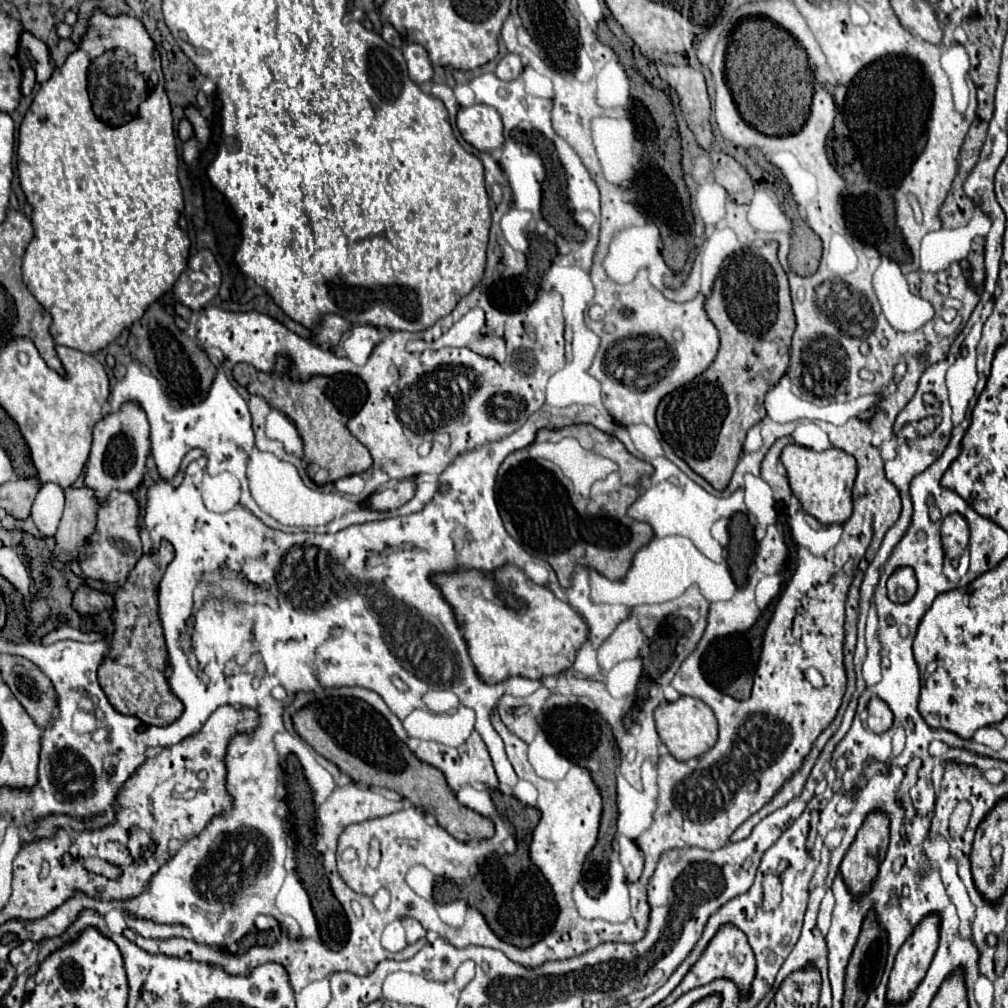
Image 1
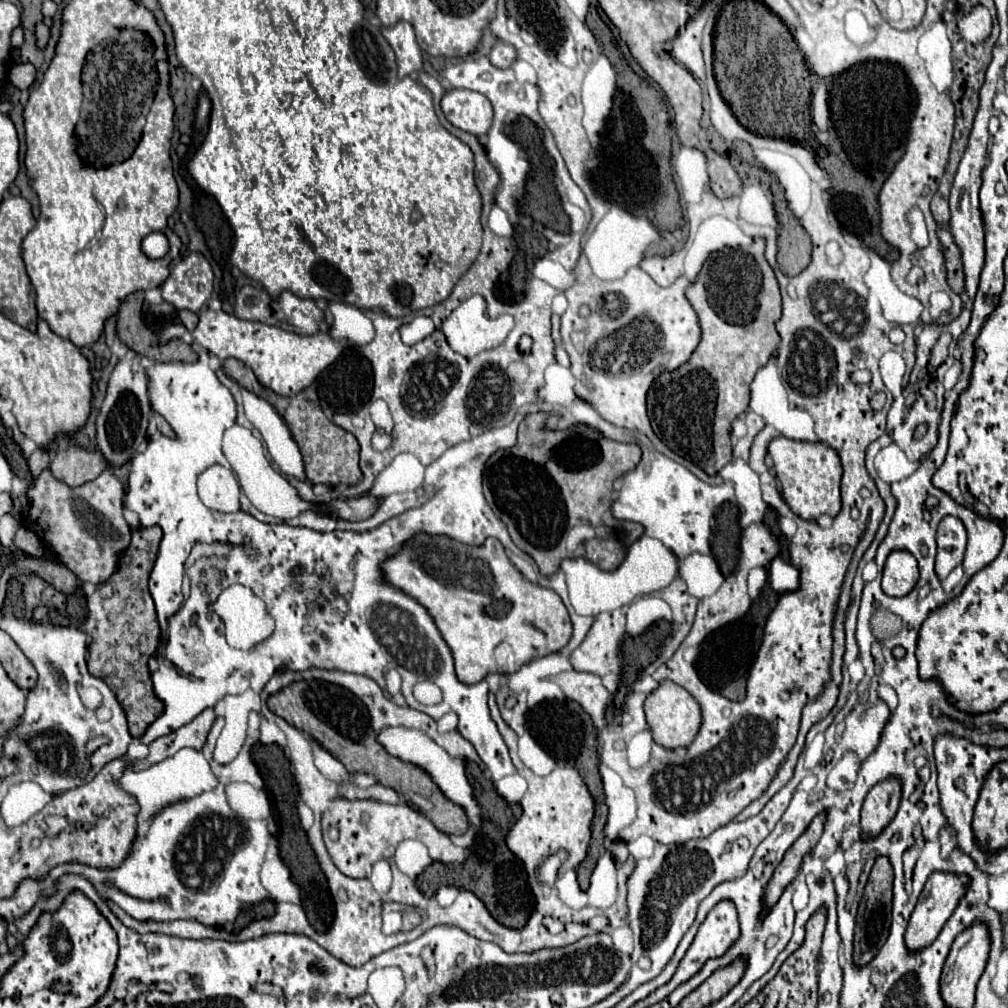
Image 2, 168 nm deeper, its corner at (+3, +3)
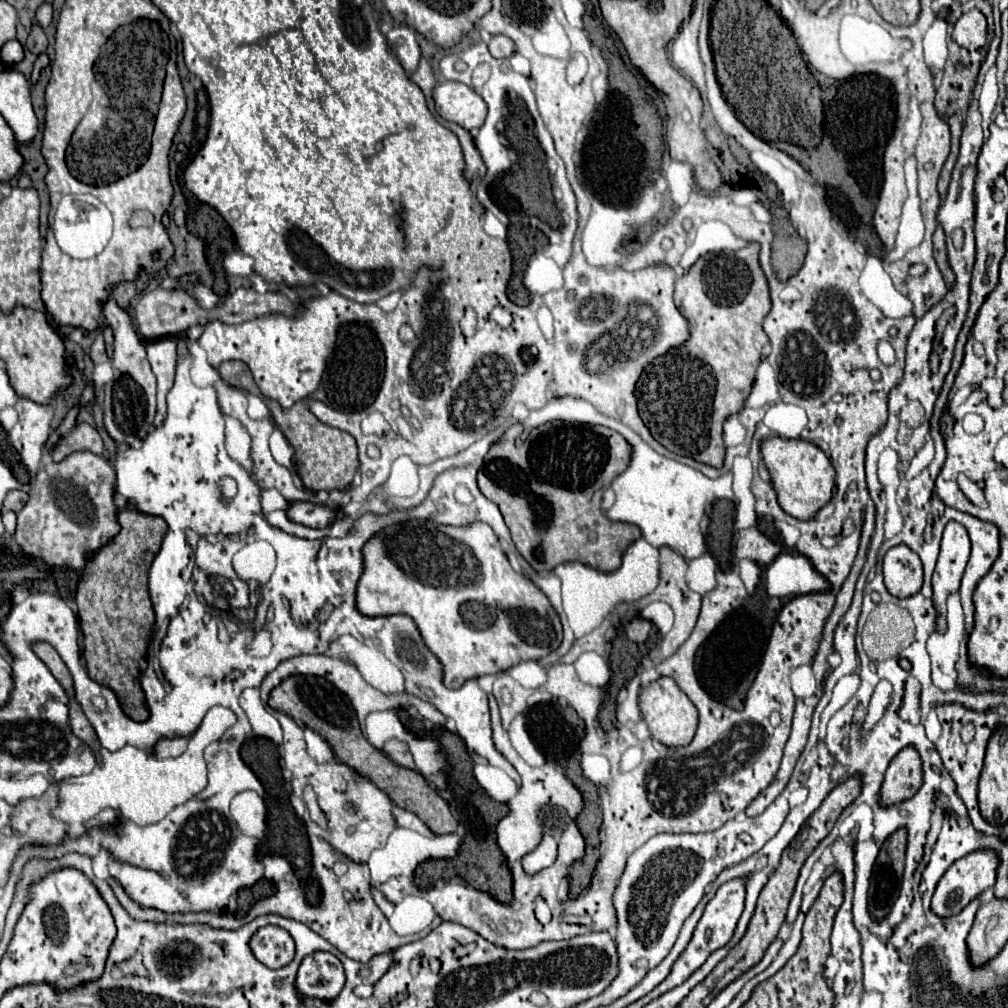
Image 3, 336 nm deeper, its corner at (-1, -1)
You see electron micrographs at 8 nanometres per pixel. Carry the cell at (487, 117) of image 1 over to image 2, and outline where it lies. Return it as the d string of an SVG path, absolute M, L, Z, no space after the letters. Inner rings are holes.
M466 88L448 90L440 102L440 108L450 124L474 136L486 134L492 126L492 104L480 92Z

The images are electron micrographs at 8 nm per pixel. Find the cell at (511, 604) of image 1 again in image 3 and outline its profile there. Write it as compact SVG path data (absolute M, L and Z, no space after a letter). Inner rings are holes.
M410 520L378 532L364 546L364 574L358 582L356 606L366 616L404 612L412 616L428 648L444 664L446 688L460 688L470 678L506 672L524 660L540 660L562 644L562 624L546 594L510 566L492 528L484 522L470 526L440 526L430 520Z

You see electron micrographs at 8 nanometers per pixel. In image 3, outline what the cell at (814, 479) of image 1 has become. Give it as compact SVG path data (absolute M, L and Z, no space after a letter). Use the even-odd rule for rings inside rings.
M774 436L762 440L762 458L770 470L778 504L790 516L798 520L812 520L818 510L830 502L836 486L836 470L830 464L830 458L816 444Z

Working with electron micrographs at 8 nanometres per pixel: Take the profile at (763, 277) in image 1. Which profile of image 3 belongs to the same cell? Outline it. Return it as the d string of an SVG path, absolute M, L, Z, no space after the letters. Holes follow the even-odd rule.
M752 242L738 252L718 252L702 256L678 282L674 300L684 318L690 322L690 340L676 354L656 358L640 376L636 396L640 404L640 416L652 436L670 452L690 456L696 462L722 468L726 448L722 442L722 424L728 416L738 414L750 394L754 374L764 358L764 348L770 344L762 322L772 308L768 280L758 262L760 244Z

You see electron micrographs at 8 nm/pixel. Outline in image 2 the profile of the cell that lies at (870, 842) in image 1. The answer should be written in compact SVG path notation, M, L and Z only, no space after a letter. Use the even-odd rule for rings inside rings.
M894 776L872 786L862 806L862 820L860 820L862 834L870 836L880 834L892 822L900 806L900 796L902 796L902 784Z

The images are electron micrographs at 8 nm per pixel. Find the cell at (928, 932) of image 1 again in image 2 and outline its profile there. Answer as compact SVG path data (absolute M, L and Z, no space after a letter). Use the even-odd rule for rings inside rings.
M934 872L934 874L930 874L930 878L928 878L928 882L926 882L926 886L924 886L920 898L918 898L918 904L912 912L912 918L908 922L906 946L910 950L920 950L920 948L930 946L936 940L936 936L940 934L946 920L956 910L958 902L964 898L966 890L968 890L968 876L964 876L964 874L954 874L954 872Z

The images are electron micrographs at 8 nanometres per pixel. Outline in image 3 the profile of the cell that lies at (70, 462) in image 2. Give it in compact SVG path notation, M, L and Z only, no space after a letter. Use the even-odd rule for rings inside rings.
M78 424L70 434L66 434L58 442L58 446L54 448L52 460L60 462L66 456L70 456L74 452L82 452L82 450L90 450L96 456L104 454L104 444L102 444L100 434L92 426L88 426L88 424Z

